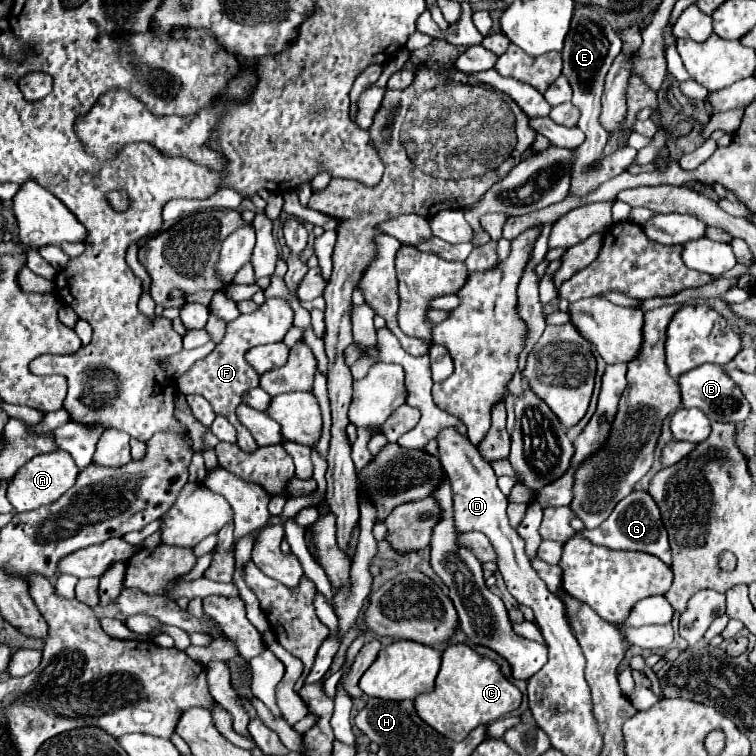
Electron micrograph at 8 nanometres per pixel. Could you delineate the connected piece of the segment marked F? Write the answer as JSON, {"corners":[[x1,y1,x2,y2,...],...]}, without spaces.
{"corners":[[268,298,254,314,242,314,240,318,236,318,234,322,228,324,228,332,222,340,222,344,218,344,210,354,208,358,204,360,198,360,184,376,180,376,176,380,180,392,184,394,200,394,204,396,216,414,222,414,224,418,228,418,236,430,238,430,238,446,244,450,244,452,252,452,256,450,256,442,252,438,252,434,238,422,238,416,236,416,236,408,242,404,242,394,248,392,250,388,256,388,258,382,260,382,260,376,256,374,256,370,246,362,246,352,252,348,252,346,258,346,258,344,270,344,270,342,280,342,284,338,284,334,290,330,292,326,292,310,288,306,286,300,280,300,280,298]]}

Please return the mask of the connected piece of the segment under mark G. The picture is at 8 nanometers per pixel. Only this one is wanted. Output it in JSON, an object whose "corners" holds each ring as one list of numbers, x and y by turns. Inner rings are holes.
{"corners":[[648,492,628,494,624,500,620,500,616,504,610,518,606,518,594,530,582,530,582,536,598,546,606,546,606,548,614,548,614,550,642,550,642,552,648,552,648,554,660,558,668,566,672,562,668,534,660,520,660,510]]}

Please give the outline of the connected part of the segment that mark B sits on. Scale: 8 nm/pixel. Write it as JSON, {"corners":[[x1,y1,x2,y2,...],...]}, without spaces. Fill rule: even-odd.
{"corners":[[714,364,698,366,698,368,682,374,678,384,682,390,682,406,700,408,710,420,738,424,738,422,744,422,750,414,750,404,746,402,742,390,738,390,734,380,726,374,726,370,722,366,714,366]]}

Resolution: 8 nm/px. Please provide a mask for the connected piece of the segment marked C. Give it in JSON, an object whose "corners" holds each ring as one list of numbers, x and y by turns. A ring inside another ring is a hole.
{"corners":[[450,644,442,654,442,666,436,676,436,688,414,700,416,712,434,730,452,740,464,740,476,726,488,724,516,710,522,702,522,692,502,674,500,666,480,656,468,644]]}

